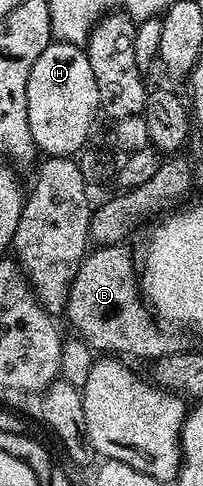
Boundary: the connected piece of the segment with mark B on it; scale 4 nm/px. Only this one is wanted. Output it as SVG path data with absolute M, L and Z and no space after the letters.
M122 243L108 244L96 247L88 251L84 256L81 266L71 283L65 317L75 327L74 335L83 340L88 347L99 354L114 354L119 358L131 358L136 356L139 360L150 362L168 356L174 352L184 351L185 344L182 344L175 336L162 332L158 328L156 317L149 311L144 297L141 295L141 280L137 275L137 260L131 257L131 252Z

